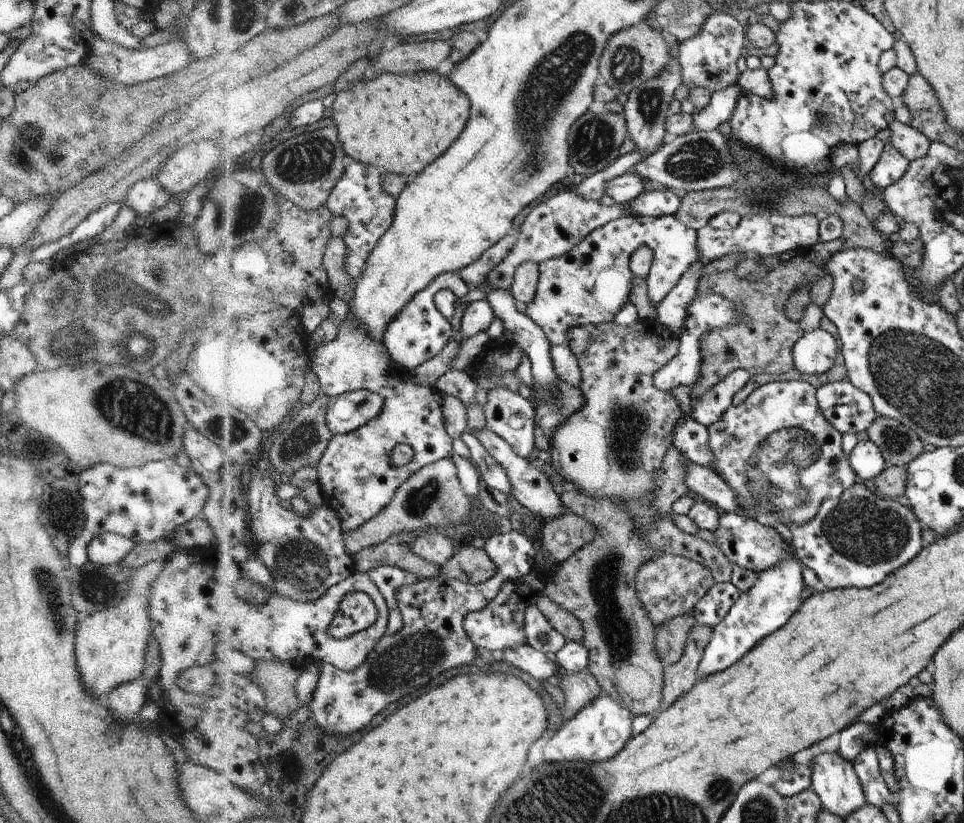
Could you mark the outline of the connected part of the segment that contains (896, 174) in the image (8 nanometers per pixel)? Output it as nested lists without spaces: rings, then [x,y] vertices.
[[[886,144],[878,162],[870,170],[869,177],[876,187],[885,189],[904,176],[908,164],[910,161],[894,145]]]

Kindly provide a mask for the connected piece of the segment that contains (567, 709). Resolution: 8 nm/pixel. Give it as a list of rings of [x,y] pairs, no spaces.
[[[589,669],[580,674],[564,674],[560,680],[560,688],[564,693],[564,707],[561,708],[562,718],[565,721],[574,718],[582,708],[592,704],[603,693],[601,686]]]

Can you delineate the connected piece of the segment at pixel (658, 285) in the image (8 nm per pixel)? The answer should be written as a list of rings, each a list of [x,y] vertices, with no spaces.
[[[675,216],[620,217],[604,224],[585,236],[572,250],[538,264],[539,275],[536,294],[526,304],[526,316],[542,328],[550,343],[550,356],[554,372],[570,386],[579,387],[581,370],[574,352],[568,346],[566,332],[574,326],[612,323],[616,314],[629,302],[632,292],[633,271],[629,266],[633,252],[648,245],[654,252],[654,262],[646,278],[648,298],[658,308],[682,274],[698,262],[696,232],[680,224]]]

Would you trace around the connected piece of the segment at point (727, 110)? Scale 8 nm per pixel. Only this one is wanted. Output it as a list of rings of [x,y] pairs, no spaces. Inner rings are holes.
[[[735,84],[711,93],[708,106],[693,114],[694,132],[712,132],[728,122],[742,93],[741,88]]]

